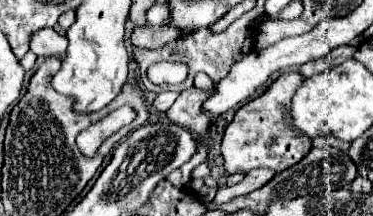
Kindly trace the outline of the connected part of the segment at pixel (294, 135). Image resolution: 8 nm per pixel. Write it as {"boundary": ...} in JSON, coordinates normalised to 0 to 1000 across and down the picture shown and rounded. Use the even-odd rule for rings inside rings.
{"boundary":[[[799,329],[756,338],[713,431],[702,431],[686,458],[670,458],[660,486],[649,486],[622,569],[606,588],[595,634],[595,727],[601,727],[601,782],[606,801],[665,801],[686,773],[713,773],[740,801],[794,764],[810,727],[820,727],[836,690],[836,644],[826,625],[810,625],[799,597],[788,597],[777,486],[794,412],[810,394],[820,356]]]}

